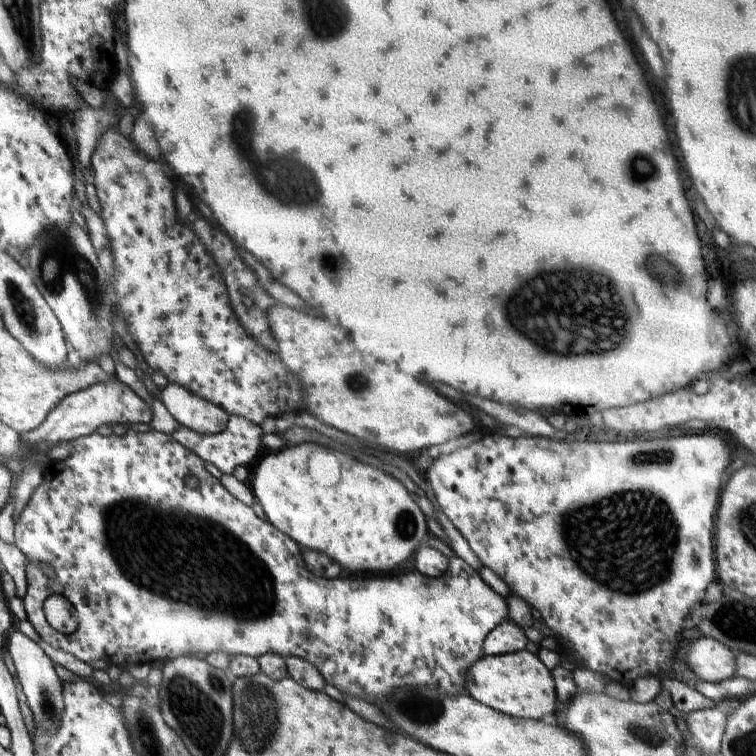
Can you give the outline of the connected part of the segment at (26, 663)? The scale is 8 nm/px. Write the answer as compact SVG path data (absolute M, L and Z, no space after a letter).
M17 628L10 629L6 637L6 645L26 695L28 706L33 714L34 723L38 724L44 732L54 734L60 720L62 720L62 714L64 714L64 686L56 674L54 662L46 656L40 646Z

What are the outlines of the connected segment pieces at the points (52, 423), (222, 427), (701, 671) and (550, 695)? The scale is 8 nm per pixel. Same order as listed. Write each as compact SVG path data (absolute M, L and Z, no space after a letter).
M110 379L105 382L93 384L86 390L80 390L62 398L62 402L46 416L42 426L22 433L21 440L26 444L38 444L42 446L52 446L58 442L70 442L76 438L85 437L94 434L104 425L122 424L129 427L131 424L152 422L152 407L148 402L138 397L130 387L118 380Z
M169 382L168 386L161 390L160 398L174 420L190 430L205 435L218 434L226 430L228 412L209 400L188 392L180 384Z
M701 637L686 642L686 666L700 681L724 682L736 677L736 660L728 646L712 637Z
M526 649L476 660L467 676L467 693L478 702L518 719L551 720L557 713L557 694L551 671Z

